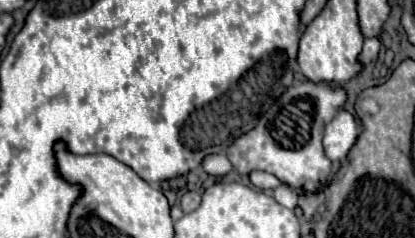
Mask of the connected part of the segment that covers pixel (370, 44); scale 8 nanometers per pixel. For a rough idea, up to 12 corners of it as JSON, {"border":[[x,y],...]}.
{"border":[[365,38],[363,54],[359,56],[363,64],[377,58],[381,40]]}

